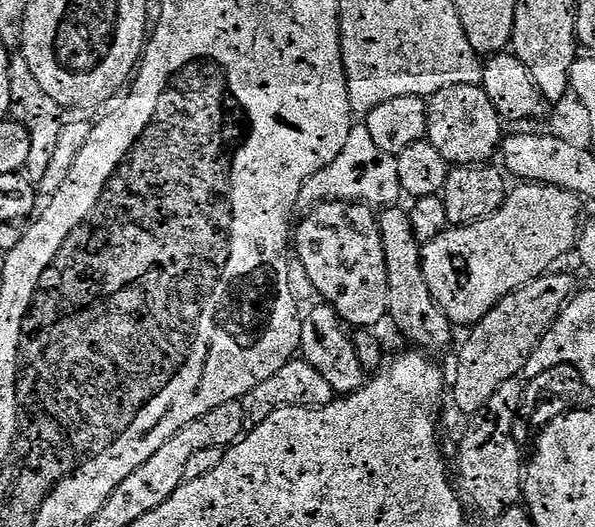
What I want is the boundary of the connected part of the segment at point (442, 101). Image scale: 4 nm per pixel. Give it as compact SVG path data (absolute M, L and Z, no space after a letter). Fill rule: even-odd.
M460 84L439 90L428 97L425 105L425 127L428 143L438 150L445 148L489 148L498 143L499 115L485 92L472 84Z

